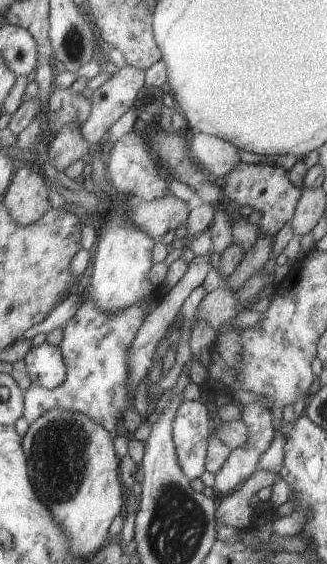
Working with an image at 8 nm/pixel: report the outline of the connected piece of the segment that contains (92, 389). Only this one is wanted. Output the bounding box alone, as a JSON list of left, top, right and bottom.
[23,297,158,432]

